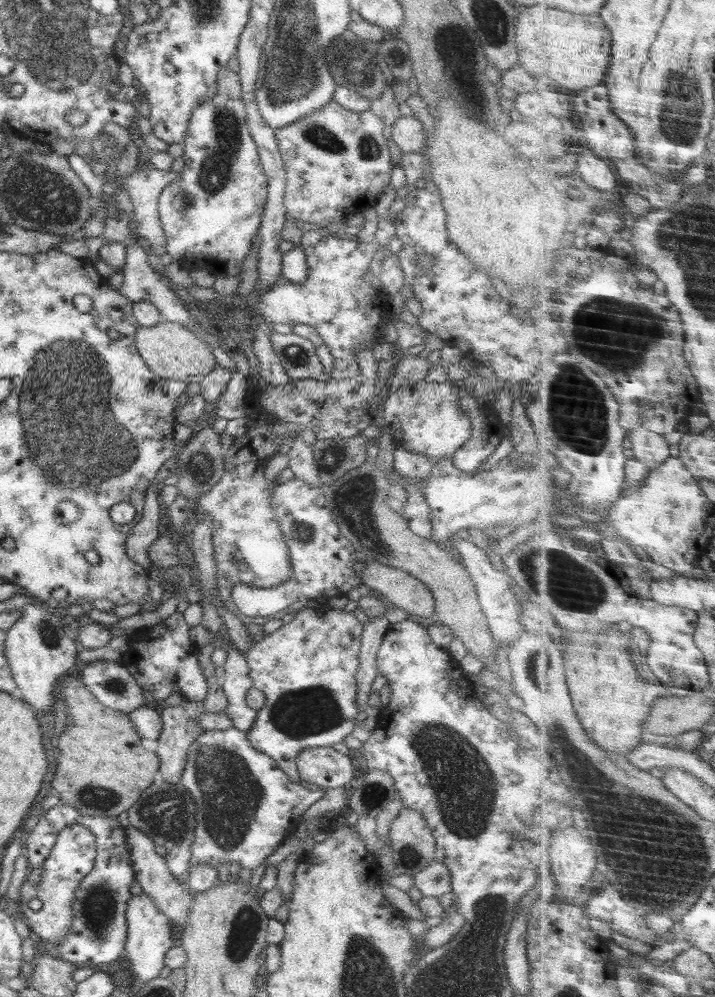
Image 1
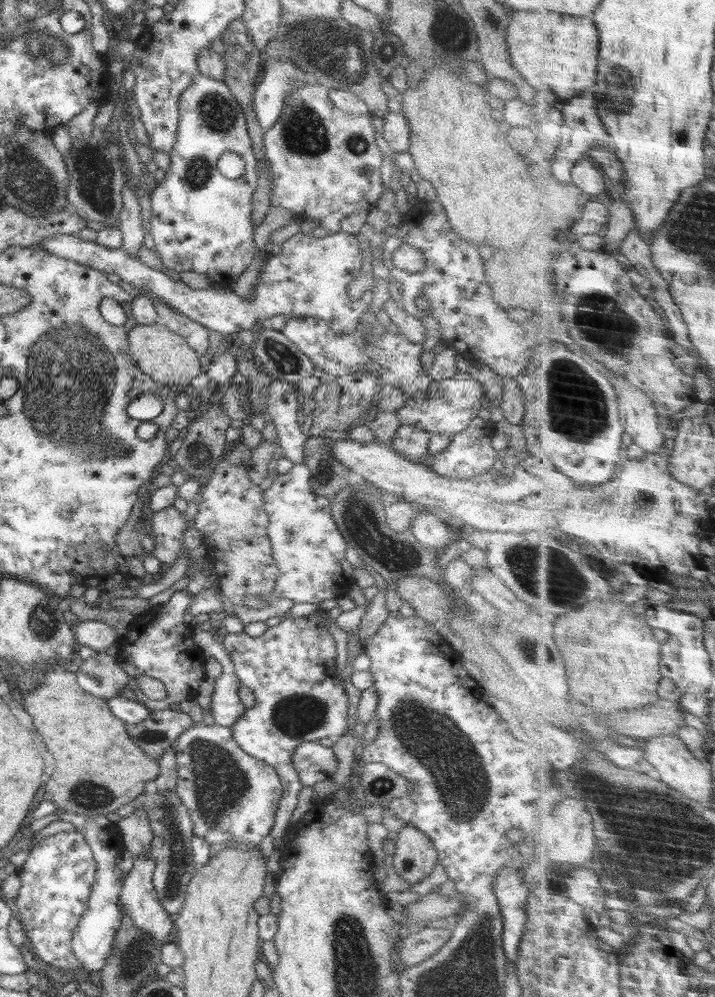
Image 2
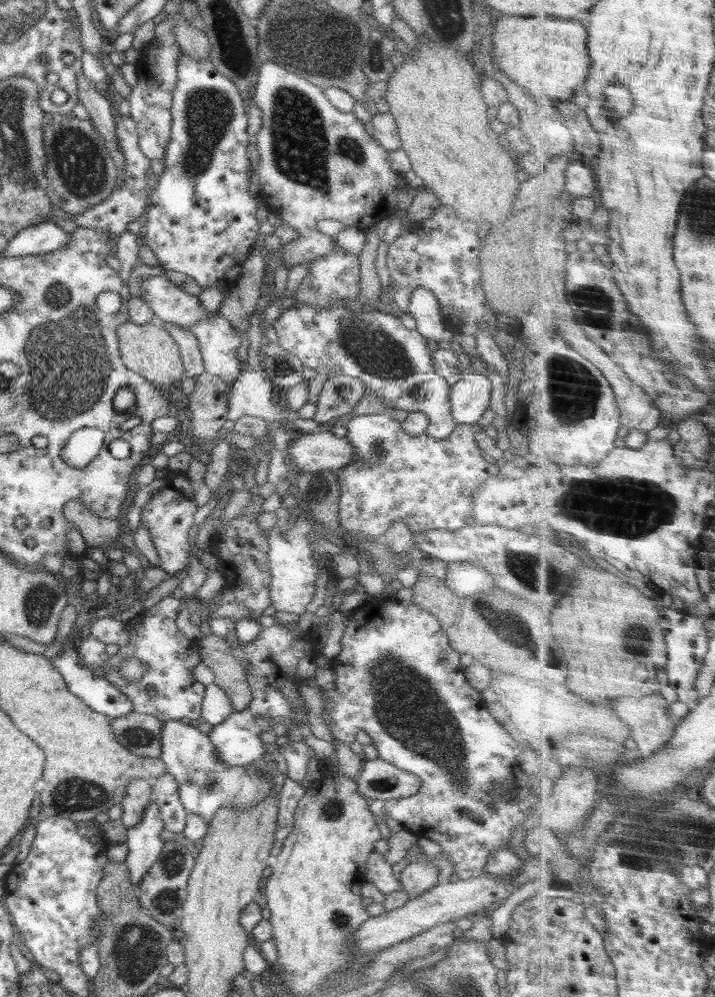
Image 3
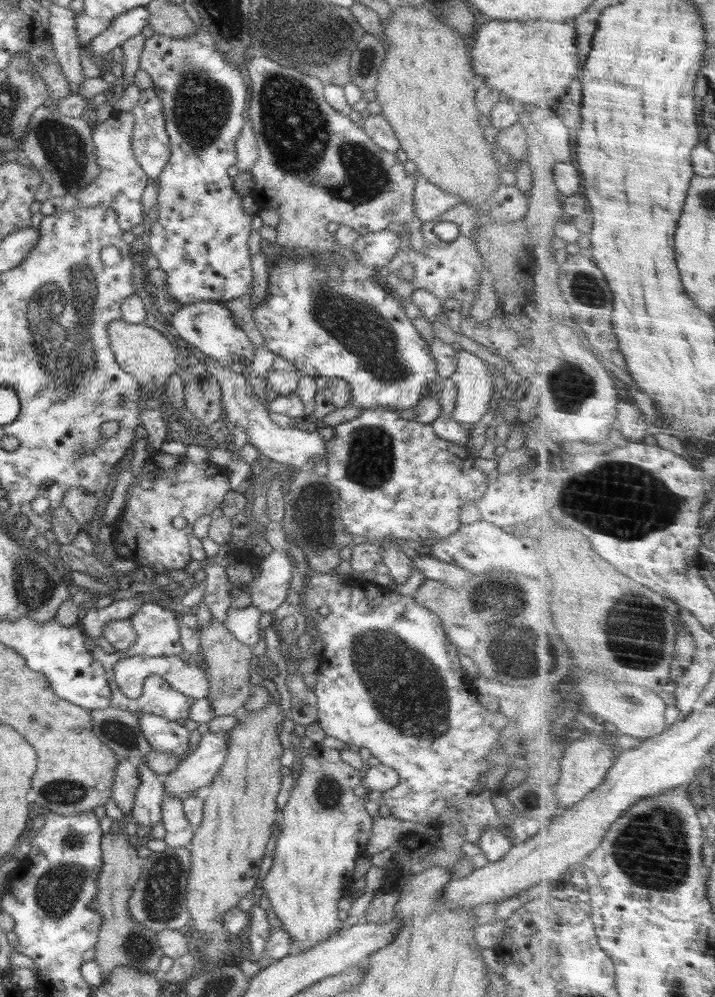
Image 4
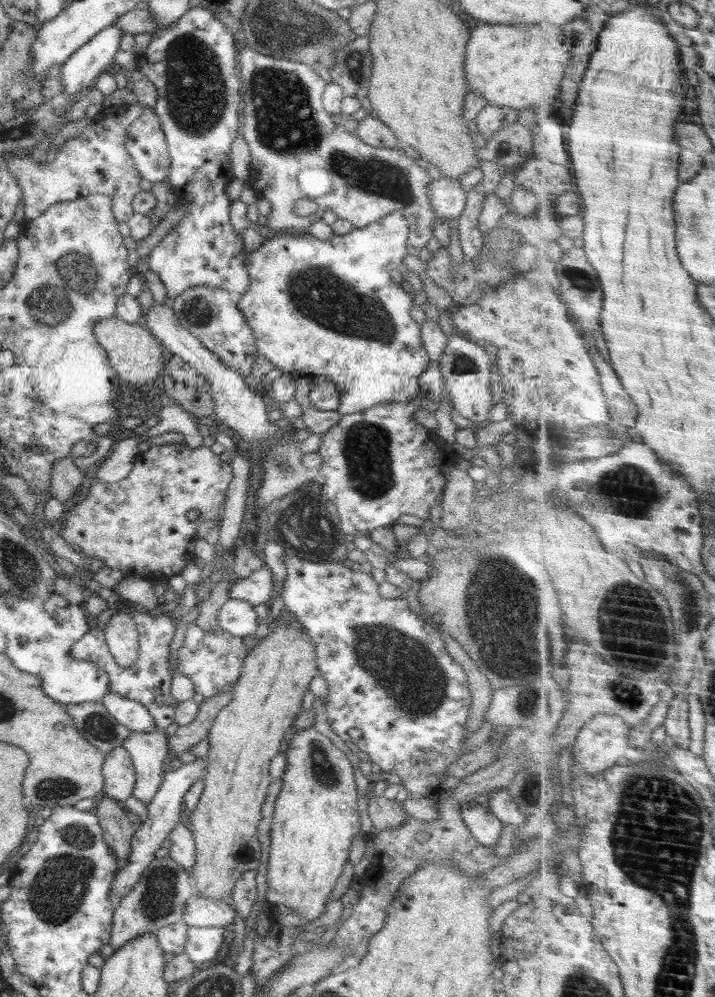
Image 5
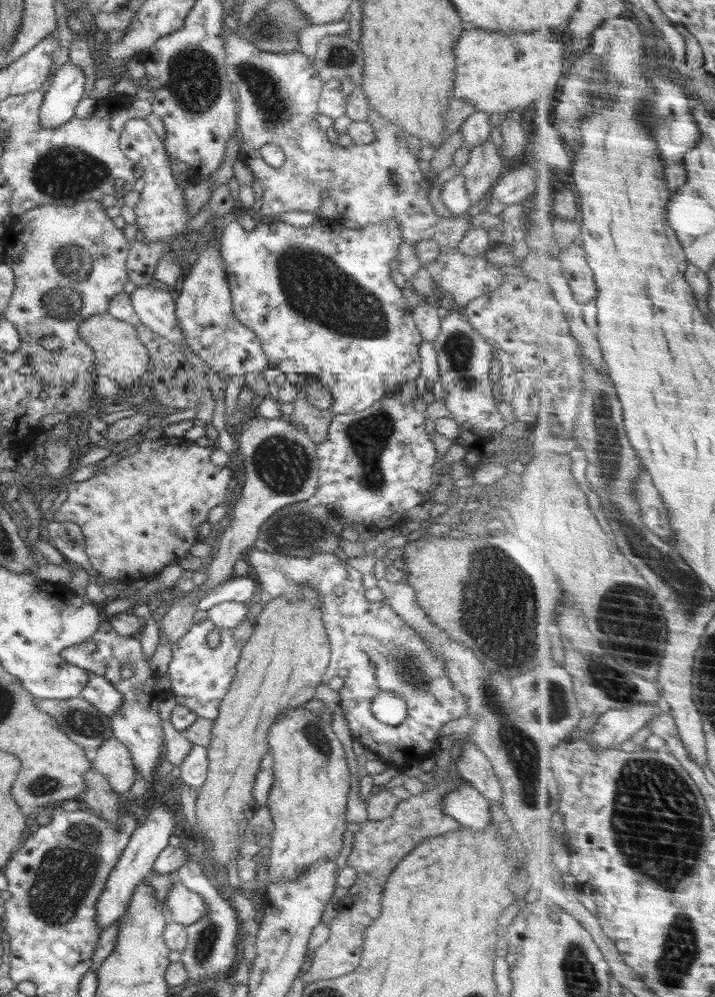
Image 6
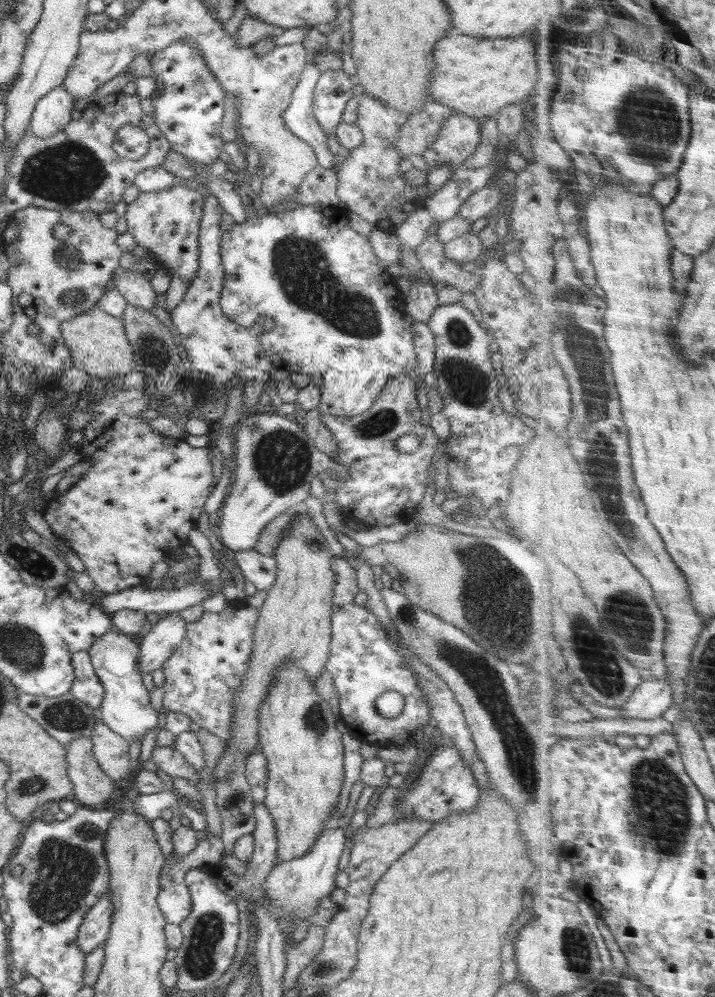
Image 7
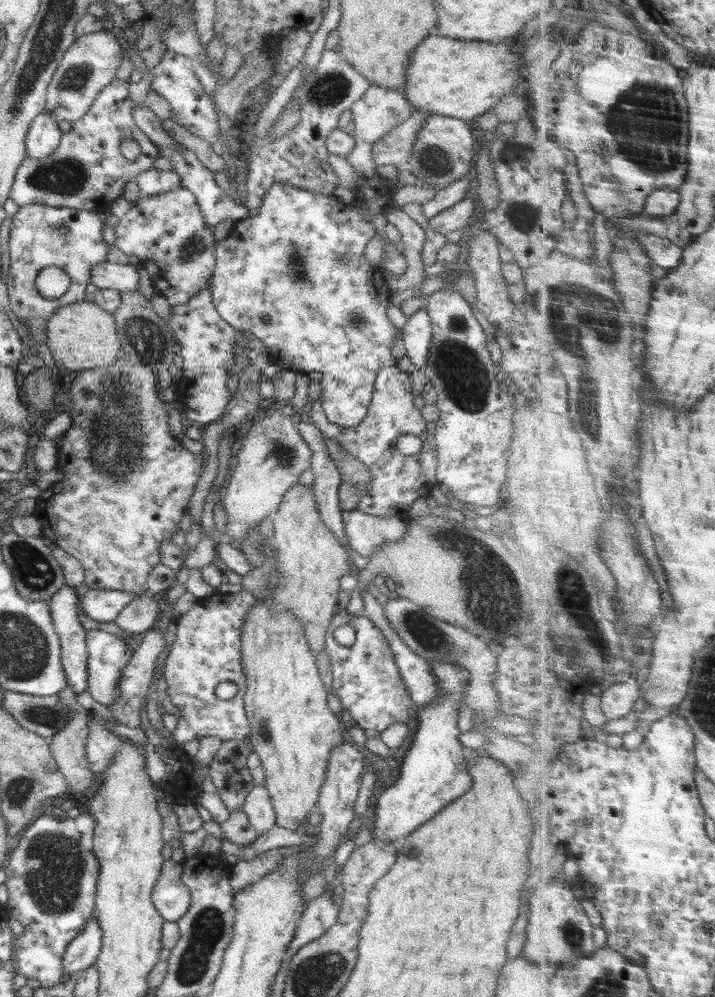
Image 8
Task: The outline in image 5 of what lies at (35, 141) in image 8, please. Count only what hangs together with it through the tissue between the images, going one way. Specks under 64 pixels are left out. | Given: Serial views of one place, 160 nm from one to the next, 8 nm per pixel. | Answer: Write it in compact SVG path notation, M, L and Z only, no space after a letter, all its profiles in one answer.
M112 24L98 32L84 46L80 46L64 62L60 83L73 102L87 91L87 87L108 64L114 62L114 54L119 50L119 40L124 33Z

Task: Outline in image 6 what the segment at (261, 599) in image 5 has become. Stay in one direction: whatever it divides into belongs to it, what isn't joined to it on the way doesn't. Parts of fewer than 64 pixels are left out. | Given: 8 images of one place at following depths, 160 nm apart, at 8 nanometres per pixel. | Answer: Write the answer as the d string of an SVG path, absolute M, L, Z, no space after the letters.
M234 576L232 579L220 584L212 590L209 590L204 596L198 596L196 603L197 610L207 611L216 604L222 602L240 602L248 604L252 600L257 599L260 591L258 591L258 582L252 578Z

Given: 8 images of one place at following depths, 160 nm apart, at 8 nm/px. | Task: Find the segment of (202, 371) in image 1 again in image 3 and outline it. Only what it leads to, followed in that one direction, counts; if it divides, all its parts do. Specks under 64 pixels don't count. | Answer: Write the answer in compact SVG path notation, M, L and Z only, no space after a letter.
M128 321L121 324L116 329L116 332L119 340L120 355L122 355L122 361L124 361L124 365L128 370L137 372L156 387L163 384L171 385L184 374L179 346L164 327L152 323L140 325Z

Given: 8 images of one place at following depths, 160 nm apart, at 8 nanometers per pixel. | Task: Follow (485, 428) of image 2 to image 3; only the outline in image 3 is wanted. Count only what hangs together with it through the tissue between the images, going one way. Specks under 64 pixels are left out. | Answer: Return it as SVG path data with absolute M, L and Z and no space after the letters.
M390 412L372 413L367 415L354 415L346 423L348 434L345 436L347 441L353 446L355 459L344 465L341 469L336 470L338 477L339 490L339 524L342 531L361 532L367 534L370 538L384 536L385 532L395 522L405 522L409 530L412 532L422 532L423 530L446 530L455 531L467 525L467 521L473 516L473 494L482 486L482 483L489 477L496 476L499 471L499 466L487 462L482 457L481 449L474 439L474 431L470 424L457 424L456 428L444 440L436 440L432 436L428 436L425 432L416 436L410 436L401 425L400 421L394 420L390 416Z

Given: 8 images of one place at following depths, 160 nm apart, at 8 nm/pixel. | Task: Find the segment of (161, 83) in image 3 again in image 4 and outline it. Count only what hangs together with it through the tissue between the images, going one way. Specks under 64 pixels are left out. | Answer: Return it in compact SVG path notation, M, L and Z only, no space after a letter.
M154 88L140 92L140 99L132 114L135 121L133 126L134 136L132 138L134 157L144 170L145 175L150 180L156 181L163 171L164 165L169 162L170 142L165 129L166 121L164 121L164 115L162 115L162 101L156 95Z

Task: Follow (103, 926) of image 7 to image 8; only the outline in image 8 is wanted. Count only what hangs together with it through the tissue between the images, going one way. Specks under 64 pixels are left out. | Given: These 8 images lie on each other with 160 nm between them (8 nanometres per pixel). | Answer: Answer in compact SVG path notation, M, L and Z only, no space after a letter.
M95 913L84 930L73 938L62 955L62 968L69 974L75 974L93 966L100 954L102 931Z

